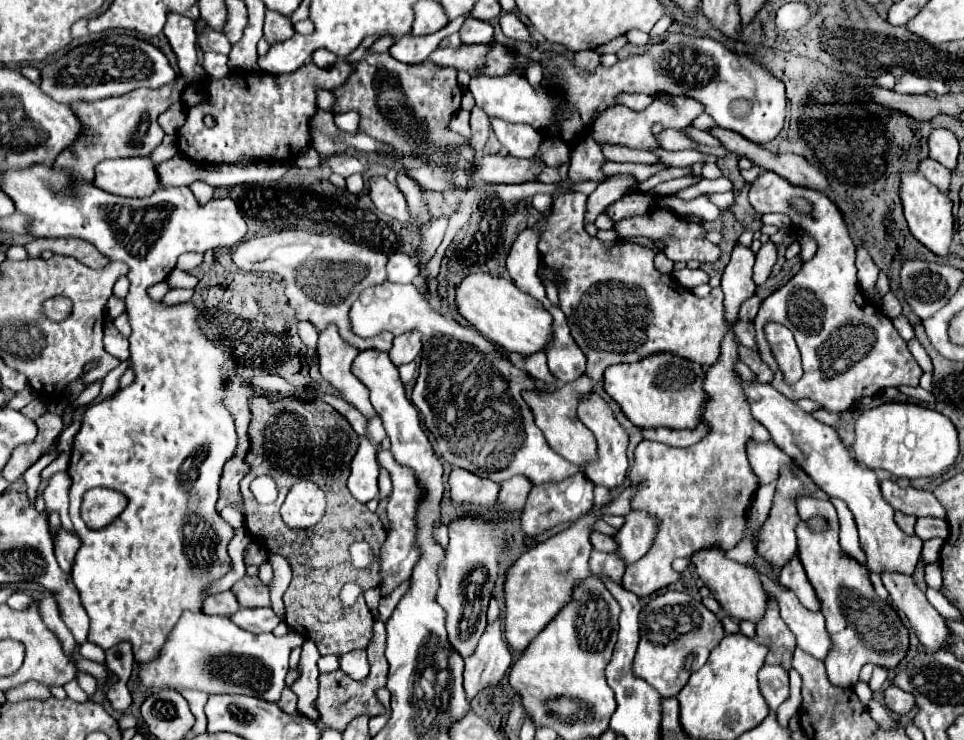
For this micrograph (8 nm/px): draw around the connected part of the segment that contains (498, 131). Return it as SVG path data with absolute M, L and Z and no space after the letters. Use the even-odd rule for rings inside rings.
M491 120L491 128L505 152L517 158L533 158L541 146L543 134L529 124L507 124L503 120Z

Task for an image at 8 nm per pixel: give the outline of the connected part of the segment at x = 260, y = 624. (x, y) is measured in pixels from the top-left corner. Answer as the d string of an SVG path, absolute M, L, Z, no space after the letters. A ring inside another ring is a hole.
M239 608L231 620L251 634L273 632L273 628L279 624L279 618L271 608Z

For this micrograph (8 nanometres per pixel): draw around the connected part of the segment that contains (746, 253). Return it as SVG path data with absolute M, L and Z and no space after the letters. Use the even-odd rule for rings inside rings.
M735 246L731 262L723 272L721 288L725 294L725 310L729 322L737 322L737 310L741 302L755 294L755 284L751 280L753 262L755 262L755 254L749 248Z

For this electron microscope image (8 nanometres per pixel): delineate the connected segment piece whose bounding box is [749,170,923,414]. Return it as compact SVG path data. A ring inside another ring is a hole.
M763 170L751 184L749 204L759 214L787 214L799 232L809 234L817 242L817 254L805 262L785 286L761 302L753 322L755 330L763 330L767 320L775 320L793 330L803 358L803 378L795 386L789 386L781 380L777 362L769 356L767 342L759 340L757 348L761 360L773 370L771 386L775 386L789 400L811 398L813 402L819 402L821 408L835 414L849 410L859 398L877 394L887 386L919 386L923 370L907 350L907 344L901 340L883 310L873 306L861 292L855 268L855 246L839 208L823 192L795 186L779 174L767 170ZM791 196L811 200L815 206L813 214L799 216L789 210L787 200Z

